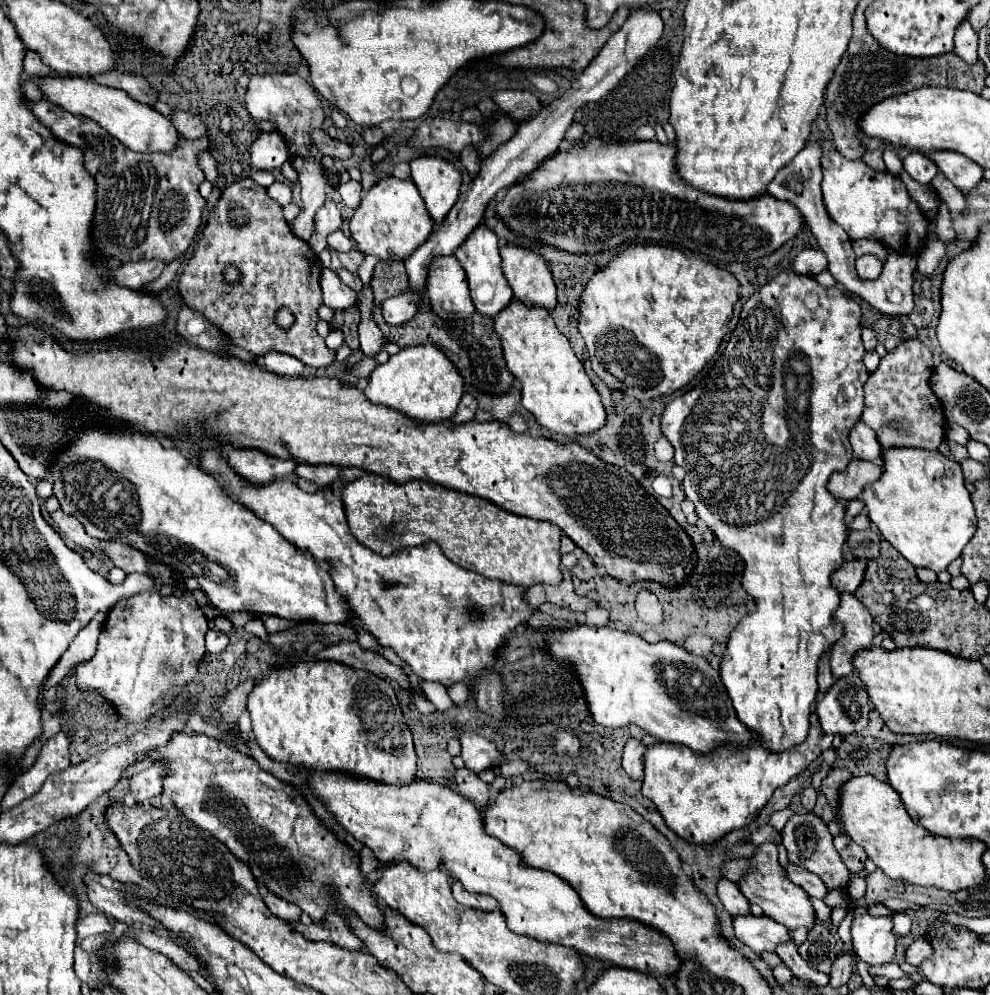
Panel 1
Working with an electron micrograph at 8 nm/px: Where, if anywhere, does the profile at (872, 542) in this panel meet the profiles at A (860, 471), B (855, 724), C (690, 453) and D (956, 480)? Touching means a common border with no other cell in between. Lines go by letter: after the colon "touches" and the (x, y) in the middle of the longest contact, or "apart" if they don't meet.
A: apart
B: apart
C: touches (844, 539)
D: touches (878, 532)

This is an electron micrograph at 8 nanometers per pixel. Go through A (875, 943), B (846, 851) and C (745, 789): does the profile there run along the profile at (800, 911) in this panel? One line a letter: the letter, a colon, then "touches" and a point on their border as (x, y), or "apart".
A: apart
B: apart
C: apart

